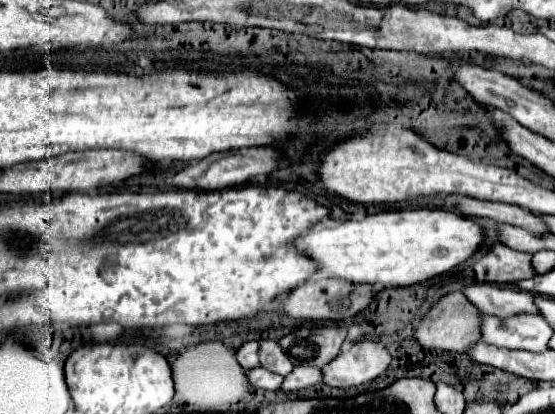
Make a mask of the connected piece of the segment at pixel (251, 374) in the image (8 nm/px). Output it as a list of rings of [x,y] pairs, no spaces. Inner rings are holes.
[[[254,367],[254,369],[248,369],[246,371],[246,379],[252,387],[256,389],[268,389],[268,391],[276,391],[280,389],[280,383],[282,383],[282,377],[272,373],[272,371],[264,371],[262,367]]]

